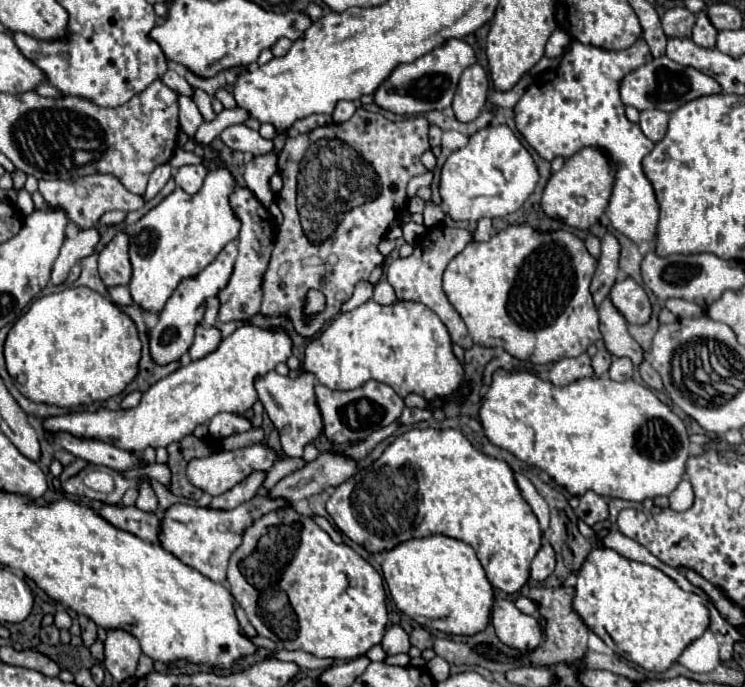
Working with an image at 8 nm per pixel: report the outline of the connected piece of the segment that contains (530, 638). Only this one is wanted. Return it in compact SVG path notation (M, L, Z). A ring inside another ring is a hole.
M495 594L491 622L497 638L519 652L535 650L543 638L543 632L537 626L537 620L533 616L519 612L513 602L509 602L499 594Z

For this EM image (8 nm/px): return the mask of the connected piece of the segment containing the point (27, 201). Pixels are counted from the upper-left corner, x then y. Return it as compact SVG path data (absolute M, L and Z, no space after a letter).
M25 188L17 190L17 200L15 200L15 206L17 206L17 210L19 210L23 216L29 216L29 214L35 210L33 200L31 200L31 194L29 194Z

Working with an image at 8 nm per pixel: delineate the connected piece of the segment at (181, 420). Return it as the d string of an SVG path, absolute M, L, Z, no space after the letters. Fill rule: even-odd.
M245 324L241 328L237 328L231 336L223 338L219 348L213 350L211 354L193 360L187 366L181 366L179 370L175 370L173 374L169 374L167 378L155 382L141 398L137 408L131 410L109 410L109 408L101 408L97 412L75 412L75 414L67 414L67 416L57 416L57 418L47 418L43 420L43 428L47 432L69 432L73 436L79 438L97 438L103 442L109 442L117 448L129 450L129 452L137 452L141 454L147 446L169 446L171 442L179 442L181 438L185 438L187 434L191 434L195 430L195 426L209 422L215 414L219 412L233 412L233 414L243 414L247 408L251 408L257 400L257 390L255 390L255 378L257 376L265 376L267 372L271 372L279 362L285 362L293 352L293 342L289 338L289 334L279 326L279 328L259 328L253 324Z

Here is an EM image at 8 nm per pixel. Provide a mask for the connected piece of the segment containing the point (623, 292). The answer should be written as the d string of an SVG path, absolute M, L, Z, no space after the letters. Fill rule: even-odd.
M633 278L617 280L609 296L629 324L647 324L651 320L651 314L653 314L651 302L645 290Z

